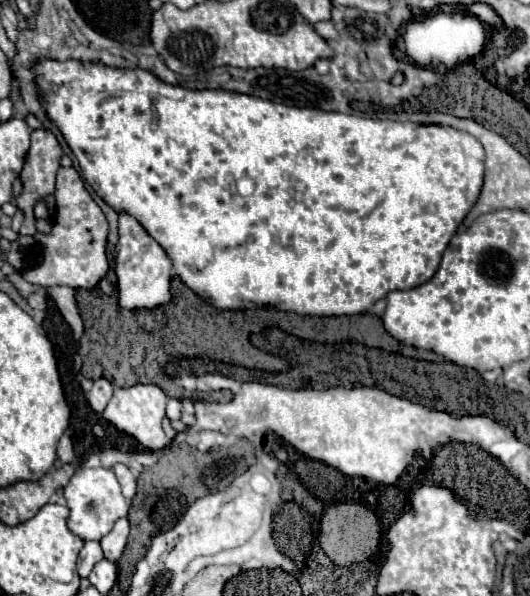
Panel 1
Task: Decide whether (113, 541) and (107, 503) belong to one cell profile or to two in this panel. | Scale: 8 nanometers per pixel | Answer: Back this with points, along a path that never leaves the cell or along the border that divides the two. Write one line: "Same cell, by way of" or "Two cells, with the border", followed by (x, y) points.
Two cells, with the border (100, 541), (107, 533), (109, 533), (109, 531), (113, 528), (113, 525), (121, 517), (128, 516)

